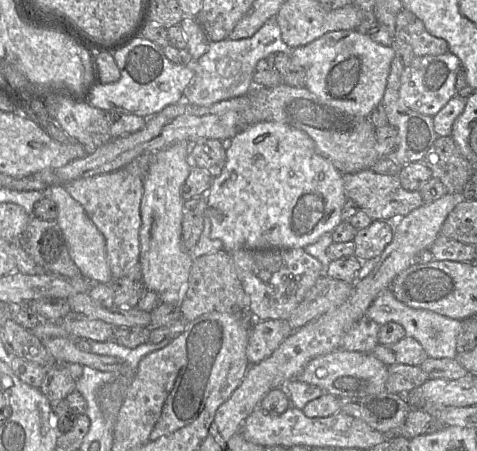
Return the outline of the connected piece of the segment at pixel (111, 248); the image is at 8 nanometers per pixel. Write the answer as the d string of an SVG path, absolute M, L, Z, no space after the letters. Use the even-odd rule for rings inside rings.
M124 168L100 175L81 178L64 185L70 196L79 202L88 217L103 234L106 241L107 261L113 280L123 277L127 270L139 262L141 228L141 200L144 178Z

